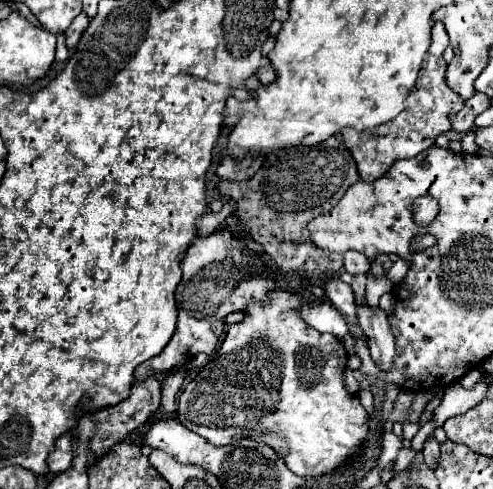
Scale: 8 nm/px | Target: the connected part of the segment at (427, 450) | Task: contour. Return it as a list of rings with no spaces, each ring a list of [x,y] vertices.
[[[429,437],[427,441],[425,441],[425,447],[423,447],[423,457],[425,457],[425,463],[427,463],[427,467],[429,469],[435,469],[439,463],[439,443],[433,439],[433,437]]]

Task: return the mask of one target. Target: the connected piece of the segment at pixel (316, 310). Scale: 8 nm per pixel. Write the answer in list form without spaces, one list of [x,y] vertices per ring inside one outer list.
[[[329,303],[309,305],[309,307],[303,309],[301,317],[305,321],[309,321],[309,325],[315,327],[317,331],[325,331],[325,333],[337,335],[339,339],[343,339],[349,333],[345,317],[333,305],[329,305]]]

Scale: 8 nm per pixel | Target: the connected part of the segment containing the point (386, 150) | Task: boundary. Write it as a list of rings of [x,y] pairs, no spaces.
[[[435,23],[431,47],[429,47],[423,67],[419,71],[419,79],[417,79],[415,87],[411,89],[411,95],[407,97],[409,107],[405,113],[397,115],[389,123],[383,123],[375,129],[363,131],[357,137],[351,135],[351,129],[343,129],[343,141],[357,163],[361,181],[371,183],[371,181],[383,177],[397,159],[411,159],[411,157],[423,153],[425,149],[429,149],[435,143],[437,135],[447,133],[451,129],[449,117],[463,109],[463,99],[455,91],[451,91],[445,81],[447,63],[443,61],[443,51],[447,49],[447,45],[449,45],[449,37],[447,37],[445,27],[441,23]]]

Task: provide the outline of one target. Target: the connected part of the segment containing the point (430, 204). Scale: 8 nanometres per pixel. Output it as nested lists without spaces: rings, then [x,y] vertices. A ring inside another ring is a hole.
[[[425,195],[425,197],[415,199],[413,219],[415,219],[417,223],[421,223],[421,225],[429,225],[429,223],[437,217],[437,213],[439,213],[439,203],[437,203],[433,197]]]

